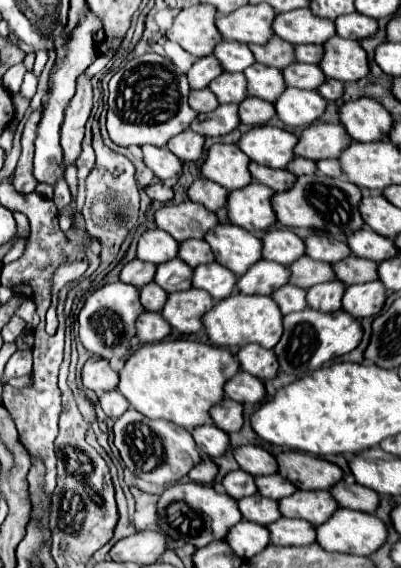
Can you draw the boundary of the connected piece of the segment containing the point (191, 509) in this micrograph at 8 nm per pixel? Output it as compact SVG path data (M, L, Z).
M194 481L190 483L176 483L168 487L162 497L158 499L158 515L160 515L160 531L168 535L170 539L178 541L182 539L184 543L194 545L196 549L216 541L224 539L236 523L242 521L242 513L238 511L238 503L226 495L226 493L216 493L212 485L198 485Z

